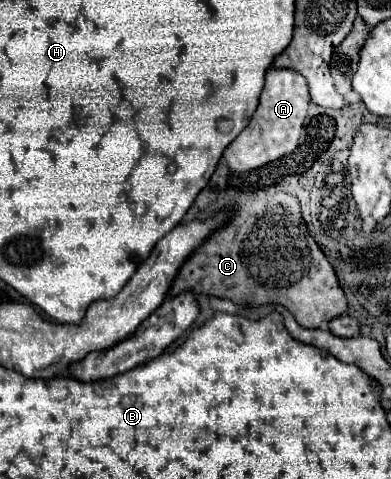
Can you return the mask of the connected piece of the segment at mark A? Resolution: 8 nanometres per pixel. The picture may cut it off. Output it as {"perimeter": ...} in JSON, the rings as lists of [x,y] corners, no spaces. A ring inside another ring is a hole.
{"perimeter":[[[269,69],[255,115],[251,117],[249,125],[241,131],[241,135],[223,153],[231,171],[245,173],[291,153],[297,147],[301,129],[304,131],[303,123],[308,124],[305,119],[307,105],[309,89],[303,75],[295,73],[293,69]]]}

